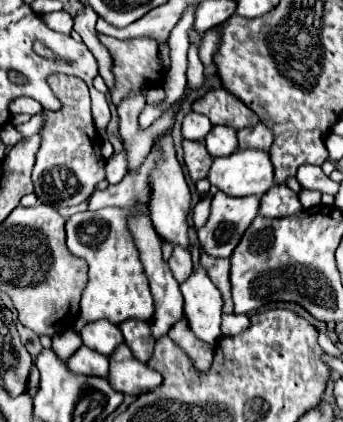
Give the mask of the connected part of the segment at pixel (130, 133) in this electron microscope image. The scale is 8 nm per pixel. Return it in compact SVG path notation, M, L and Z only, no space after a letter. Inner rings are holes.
M128 96L120 102L118 116L120 116L120 136L124 140L124 146L128 148L128 170L132 170L138 168L140 160L144 160L144 156L150 152L154 138L170 128L174 110L170 108L148 130L140 130L138 128L140 112L136 112L136 96Z

